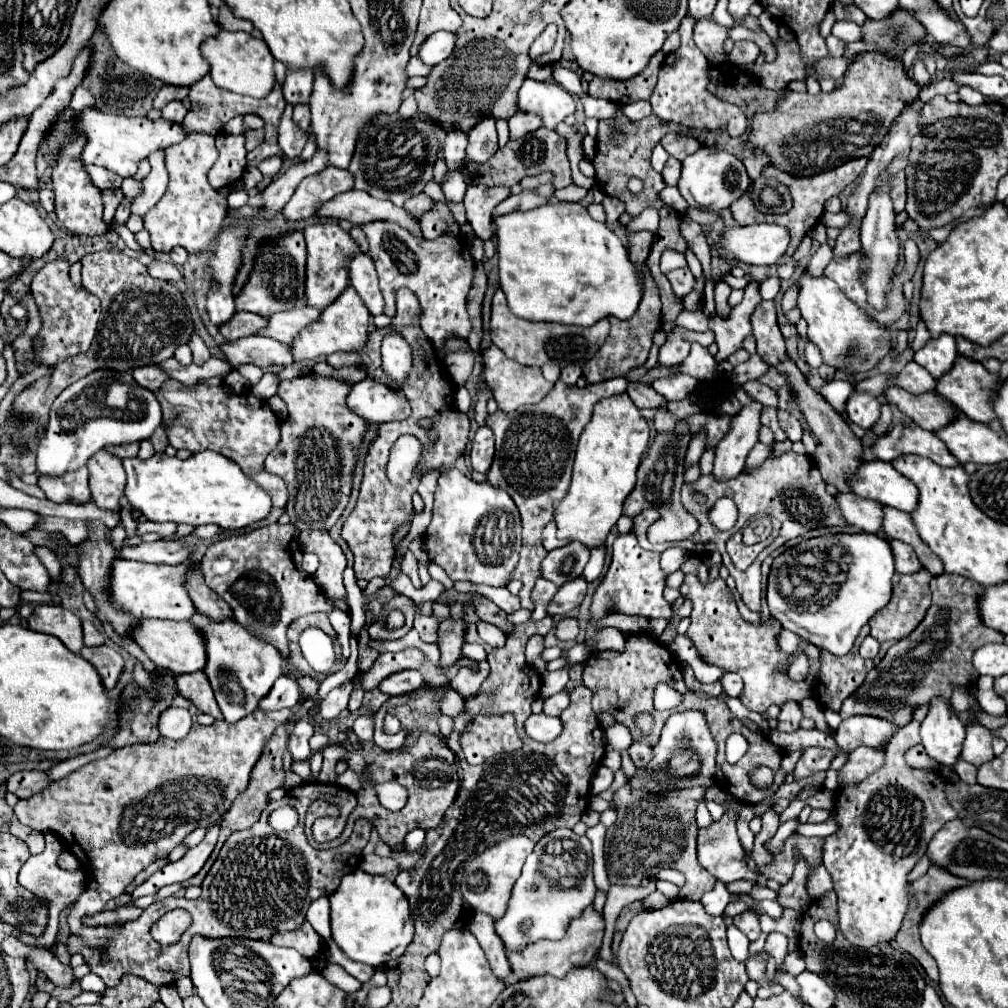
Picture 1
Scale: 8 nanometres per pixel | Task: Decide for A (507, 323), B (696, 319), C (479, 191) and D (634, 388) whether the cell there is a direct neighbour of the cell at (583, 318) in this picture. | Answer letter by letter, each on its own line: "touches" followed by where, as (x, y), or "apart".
A: touches (544, 321)
B: apart
C: touches (492, 228)
D: apart

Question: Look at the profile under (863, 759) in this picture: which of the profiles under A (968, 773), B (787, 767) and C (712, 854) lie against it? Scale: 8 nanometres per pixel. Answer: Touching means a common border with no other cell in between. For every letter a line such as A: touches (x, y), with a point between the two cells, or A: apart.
A: apart
B: apart
C: apart

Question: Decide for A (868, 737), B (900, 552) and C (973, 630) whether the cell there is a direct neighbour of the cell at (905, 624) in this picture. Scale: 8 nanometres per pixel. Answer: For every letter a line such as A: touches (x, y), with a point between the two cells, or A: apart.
A: apart
B: touches (910, 573)
C: touches (925, 612)

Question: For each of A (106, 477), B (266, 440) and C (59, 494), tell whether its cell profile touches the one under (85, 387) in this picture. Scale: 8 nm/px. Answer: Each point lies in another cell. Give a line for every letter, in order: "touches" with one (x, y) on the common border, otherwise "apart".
A: touches (93, 454)
B: touches (160, 408)
C: touches (63, 474)

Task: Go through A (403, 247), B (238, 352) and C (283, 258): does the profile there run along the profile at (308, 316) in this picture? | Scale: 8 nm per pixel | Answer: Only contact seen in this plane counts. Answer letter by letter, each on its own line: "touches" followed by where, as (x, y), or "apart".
A: apart
B: touches (274, 339)
C: touches (283, 309)

